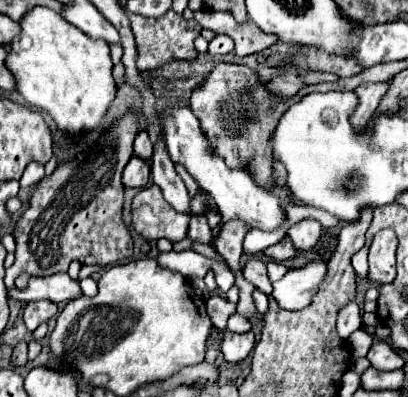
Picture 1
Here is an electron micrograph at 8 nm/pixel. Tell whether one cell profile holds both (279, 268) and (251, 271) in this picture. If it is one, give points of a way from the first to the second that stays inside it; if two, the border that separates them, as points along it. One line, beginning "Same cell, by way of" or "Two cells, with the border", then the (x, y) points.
Two cells, with the border (266, 260), (268, 276), (270, 277), (270, 280), (273, 283)

